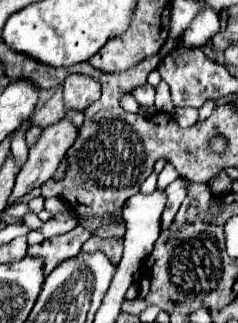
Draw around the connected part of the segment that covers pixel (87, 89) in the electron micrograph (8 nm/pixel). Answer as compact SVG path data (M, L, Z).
M67 75L63 81L63 101L67 109L83 111L101 97L101 85L87 75Z

